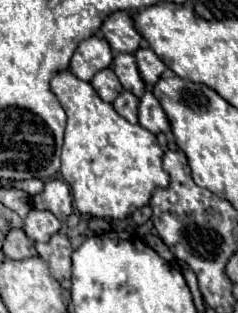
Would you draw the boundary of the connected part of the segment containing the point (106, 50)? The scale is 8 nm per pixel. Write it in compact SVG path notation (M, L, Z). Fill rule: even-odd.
M90 36L78 44L78 50L70 60L70 72L80 80L90 82L96 72L112 64L112 58L114 56L106 40L100 36Z

